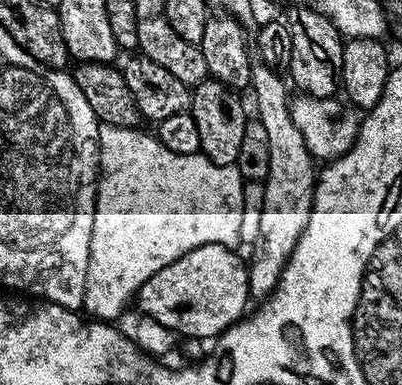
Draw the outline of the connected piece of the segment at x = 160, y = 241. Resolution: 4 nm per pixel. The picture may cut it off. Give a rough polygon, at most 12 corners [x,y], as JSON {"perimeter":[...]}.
{"perimeter":[[98,129],[82,307],[242,239],[237,166]]}

